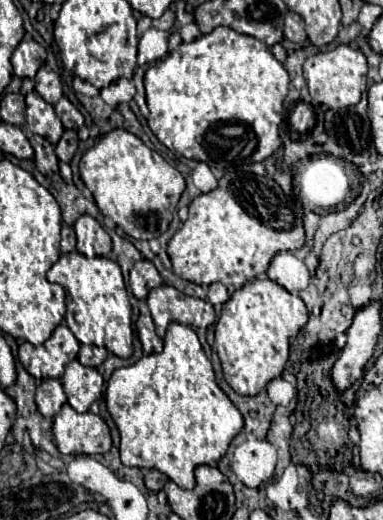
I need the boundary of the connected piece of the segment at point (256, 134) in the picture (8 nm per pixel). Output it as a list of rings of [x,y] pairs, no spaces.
[[[217,27],[191,43],[181,43],[145,71],[145,89],[149,129],[167,149],[187,159],[227,169],[231,165],[263,161],[281,145],[279,125],[283,121],[283,99],[289,91],[289,75],[269,47],[255,37],[239,35],[229,27]]]

